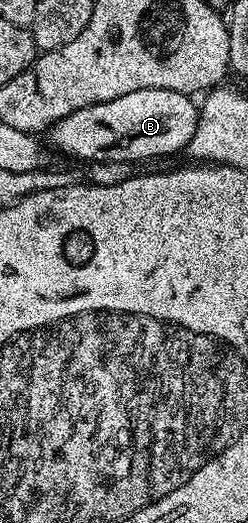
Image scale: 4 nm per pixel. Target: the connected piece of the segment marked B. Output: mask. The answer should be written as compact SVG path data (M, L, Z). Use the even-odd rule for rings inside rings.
M137 89L104 103L80 109L56 122L50 130L53 144L84 162L128 162L181 153L198 123L199 107L186 94L172 89Z

